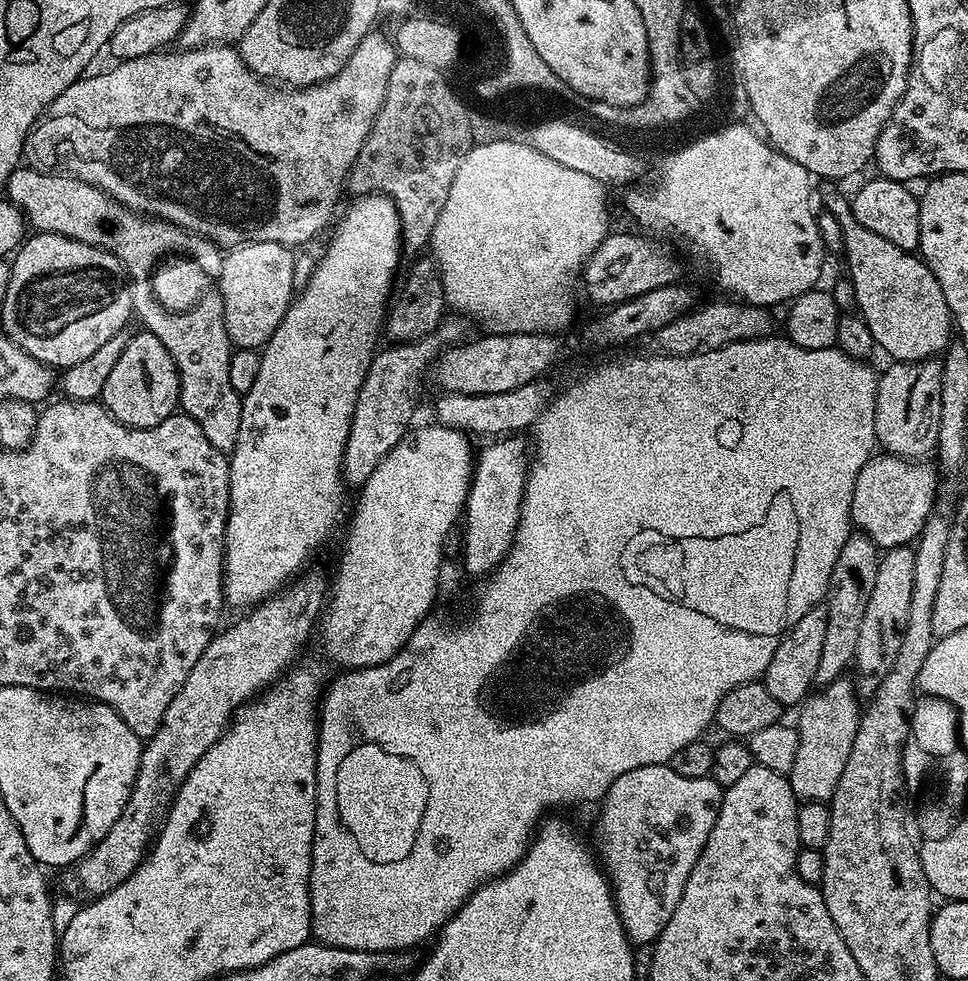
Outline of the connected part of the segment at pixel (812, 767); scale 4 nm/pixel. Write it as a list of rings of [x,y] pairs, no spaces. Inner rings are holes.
[[[851,679],[835,680],[823,685],[819,691],[809,695],[799,705],[800,717],[794,720],[798,734],[798,755],[786,775],[788,785],[800,802],[831,801],[834,790],[838,790],[838,782],[842,782],[842,770],[846,770],[850,749],[854,747],[854,734],[858,734],[862,715],[862,700],[857,685]]]

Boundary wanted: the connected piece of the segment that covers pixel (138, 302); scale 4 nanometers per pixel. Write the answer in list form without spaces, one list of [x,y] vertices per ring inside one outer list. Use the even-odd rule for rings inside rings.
[[[16,168],[6,185],[6,199],[17,204],[24,213],[25,221],[33,224],[36,232],[62,234],[71,240],[93,244],[113,252],[124,265],[128,277],[128,289],[132,295],[133,313],[145,312],[148,317],[142,324],[143,331],[152,332],[174,358],[180,379],[179,407],[183,415],[194,418],[202,426],[202,434],[218,451],[231,453],[238,442],[238,426],[242,426],[242,397],[230,386],[230,358],[234,345],[226,334],[222,314],[222,294],[210,294],[204,302],[186,318],[163,317],[160,308],[154,304],[146,286],[146,272],[152,266],[156,255],[178,246],[188,248],[198,256],[206,268],[222,270],[221,245],[194,232],[185,232],[177,224],[167,224],[164,220],[145,218],[141,213],[123,208],[114,198],[102,190],[69,176],[52,176],[48,172],[37,172],[35,168]]]

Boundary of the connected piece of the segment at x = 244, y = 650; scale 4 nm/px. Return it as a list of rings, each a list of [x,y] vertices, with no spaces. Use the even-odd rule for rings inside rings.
[[[307,572],[303,573],[302,578],[289,583],[275,596],[270,596],[261,604],[253,607],[249,611],[252,613],[242,617],[233,628],[226,629],[225,627],[217,631],[212,641],[208,643],[202,658],[198,658],[194,670],[190,670],[190,678],[186,678],[182,690],[174,698],[174,702],[170,702],[160,728],[143,745],[140,753],[140,769],[136,775],[130,798],[122,814],[118,814],[118,822],[114,822],[106,838],[102,838],[102,842],[95,844],[75,865],[76,884],[88,895],[88,898],[106,895],[110,890],[114,890],[114,886],[122,886],[122,882],[126,882],[126,878],[134,874],[134,870],[148,855],[150,845],[157,835],[158,825],[167,813],[176,791],[182,786],[190,770],[194,770],[198,758],[202,758],[202,754],[206,754],[206,750],[210,750],[210,746],[214,746],[214,742],[218,742],[218,738],[224,735],[224,731],[232,723],[232,717],[236,715],[238,709],[244,707],[246,702],[251,701],[265,688],[275,684],[299,661],[296,659],[300,656],[300,647],[311,636],[313,639],[314,629],[321,619],[322,609],[326,604],[326,593],[330,588],[327,579],[324,581],[316,572]]]

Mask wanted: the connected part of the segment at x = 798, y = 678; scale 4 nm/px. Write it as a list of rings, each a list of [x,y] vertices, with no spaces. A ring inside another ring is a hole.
[[[823,603],[815,604],[782,638],[778,650],[774,650],[774,658],[770,658],[770,666],[766,666],[762,683],[766,690],[776,699],[781,706],[799,705],[813,691],[818,674],[818,662],[822,658],[822,642],[826,639],[827,607]]]

